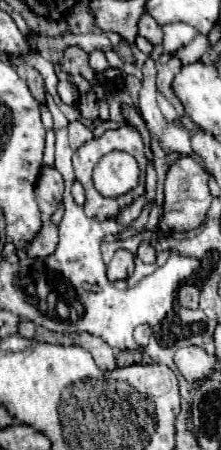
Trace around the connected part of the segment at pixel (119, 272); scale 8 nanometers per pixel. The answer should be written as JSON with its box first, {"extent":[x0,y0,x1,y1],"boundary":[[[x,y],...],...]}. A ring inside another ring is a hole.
{"extent":[108,250,134,280],"boundary":[[[116,250],[108,264],[108,280],[126,280],[134,272],[134,254],[128,250]]]}

